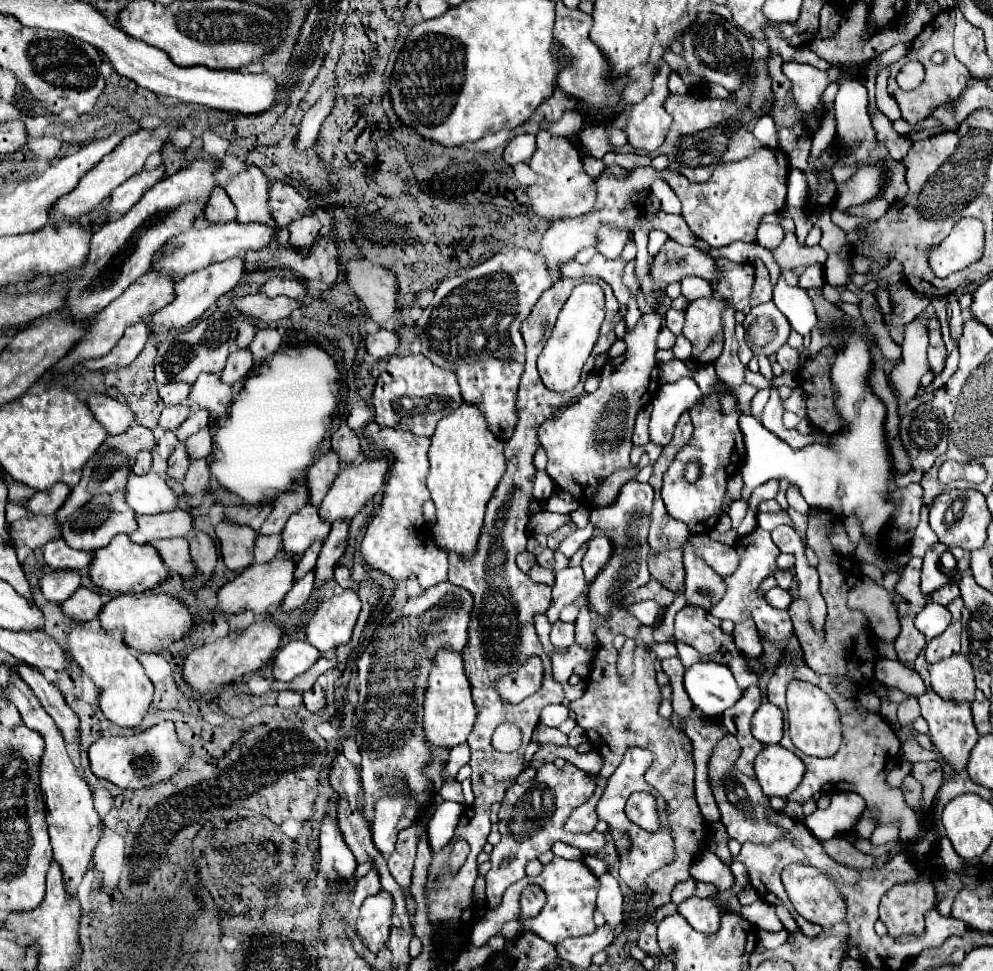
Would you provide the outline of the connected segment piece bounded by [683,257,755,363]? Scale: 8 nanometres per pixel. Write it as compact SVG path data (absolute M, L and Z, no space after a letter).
M725 257L717 259L717 269L715 269L715 277L711 279L711 289L713 295L707 299L695 299L687 305L685 309L685 327L683 327L683 335L691 341L693 345L693 361L697 363L713 363L721 351L723 351L723 311L727 307L741 311L743 307L749 305L751 299L751 289L755 283L755 267L751 263L733 263Z

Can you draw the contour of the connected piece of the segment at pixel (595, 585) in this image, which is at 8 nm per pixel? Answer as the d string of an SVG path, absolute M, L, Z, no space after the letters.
M627 481L619 489L619 495L611 505L607 505L603 509L595 509L589 515L591 525L597 529L603 529L613 547L613 553L611 553L609 561L605 563L605 567L587 585L589 609L595 611L597 615L611 615L631 591L643 587L651 579L649 569L647 569L647 555L649 555L647 531L649 531L651 505L653 505L651 485L639 483L639 481Z

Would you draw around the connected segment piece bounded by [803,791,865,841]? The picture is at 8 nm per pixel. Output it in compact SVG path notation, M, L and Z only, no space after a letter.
M843 791L833 795L829 809L823 811L817 809L813 815L805 817L803 823L817 839L827 841L835 837L839 831L841 833L853 831L863 809L865 809L865 801L859 797L859 793Z

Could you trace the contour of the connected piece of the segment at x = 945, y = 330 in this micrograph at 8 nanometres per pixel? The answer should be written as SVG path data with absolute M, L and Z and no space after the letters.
M935 298L931 301L931 303L934 307L935 314L940 321L942 337L948 350L948 354L950 354L954 348L954 344L950 337L950 331L948 326L949 322L949 318L947 316L948 301L946 298Z

